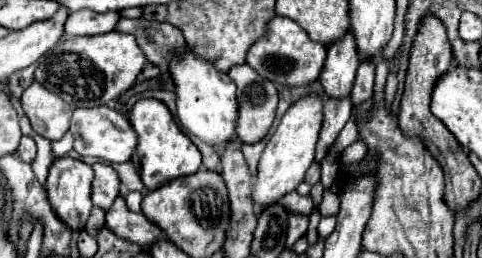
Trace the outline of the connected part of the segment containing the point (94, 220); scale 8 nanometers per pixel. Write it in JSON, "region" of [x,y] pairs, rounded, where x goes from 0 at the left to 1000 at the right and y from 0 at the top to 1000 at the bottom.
{"region":[[[193,802],[189,833],[185,833],[185,857],[176,872],[176,895],[189,911],[189,919],[201,919],[201,903],[214,888],[214,864],[218,864],[218,826],[205,818],[201,802]]]}

